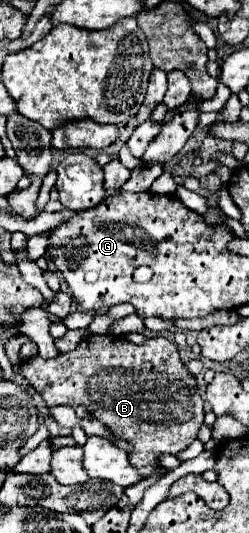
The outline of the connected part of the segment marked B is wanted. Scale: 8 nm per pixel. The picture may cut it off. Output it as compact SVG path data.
M89 334L79 342L73 352L59 354L51 360L45 360L41 356L25 360L19 368L19 374L35 386L47 408L59 404L73 408L85 406L93 418L105 424L117 438L123 438L133 446L128 454L130 464L141 470L141 474L145 476L151 476L157 470L157 456L177 454L185 450L197 438L197 432L203 426L203 398L199 396L195 376L187 372L179 358L177 346L167 338L151 338L143 344L131 344L123 338L113 338L109 334Z

